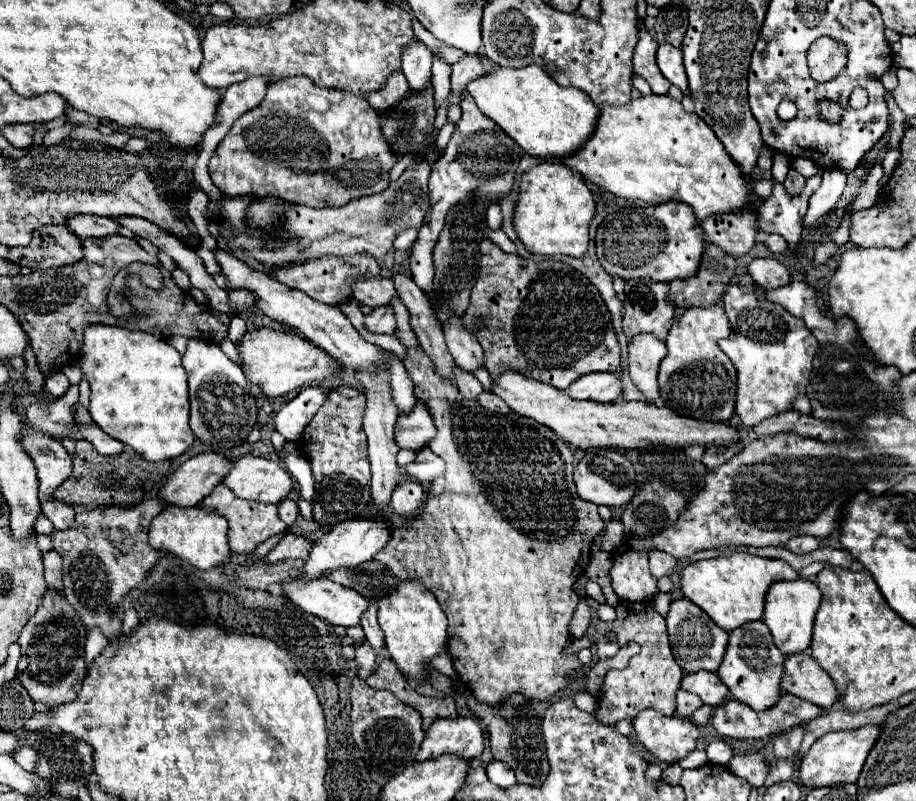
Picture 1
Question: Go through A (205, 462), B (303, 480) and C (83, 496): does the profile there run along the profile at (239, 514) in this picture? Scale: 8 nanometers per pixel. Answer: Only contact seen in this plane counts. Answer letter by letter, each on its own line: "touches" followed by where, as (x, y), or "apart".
A: touches (210, 492)
B: apart
C: apart

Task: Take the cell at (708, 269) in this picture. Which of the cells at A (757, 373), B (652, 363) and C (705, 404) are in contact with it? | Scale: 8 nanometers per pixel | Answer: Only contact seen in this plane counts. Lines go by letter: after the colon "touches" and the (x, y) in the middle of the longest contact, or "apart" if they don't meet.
A: touches (725, 290)
B: apart
C: touches (702, 306)

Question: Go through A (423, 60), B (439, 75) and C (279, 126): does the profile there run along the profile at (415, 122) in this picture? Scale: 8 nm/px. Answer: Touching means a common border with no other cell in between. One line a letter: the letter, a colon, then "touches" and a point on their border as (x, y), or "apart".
A: touches (421, 89)
B: touches (433, 95)
C: touches (384, 137)

